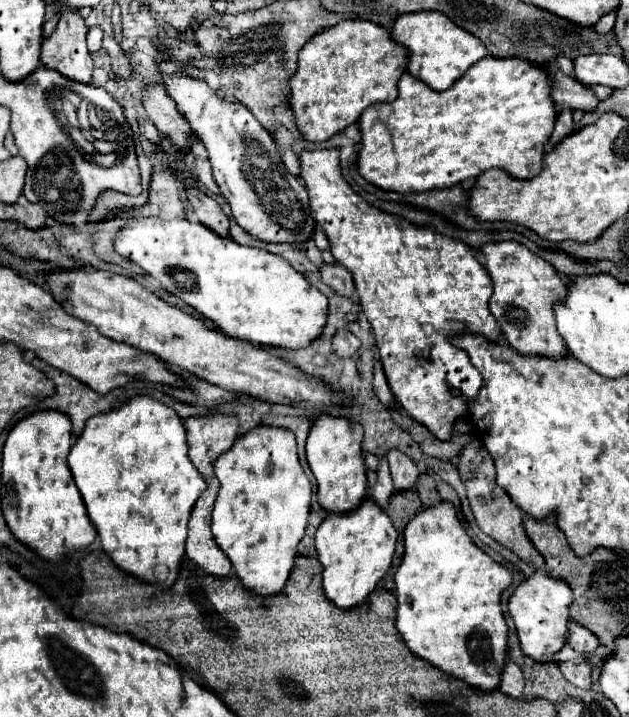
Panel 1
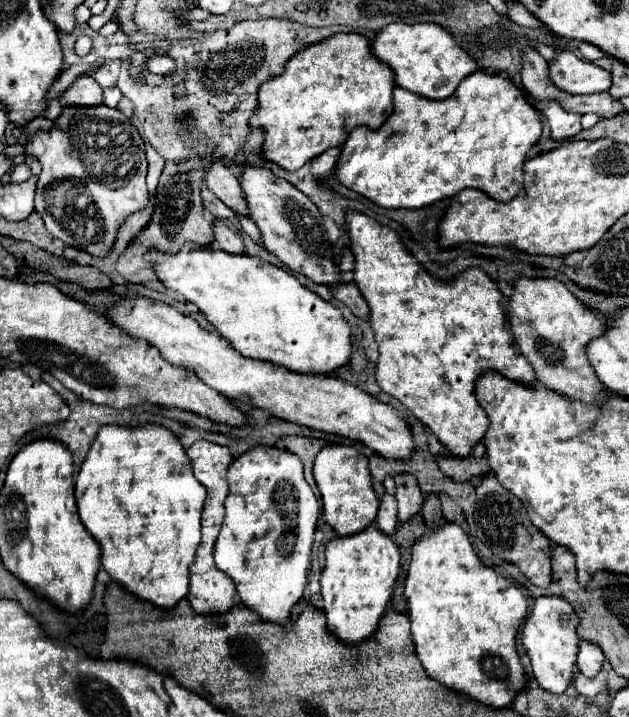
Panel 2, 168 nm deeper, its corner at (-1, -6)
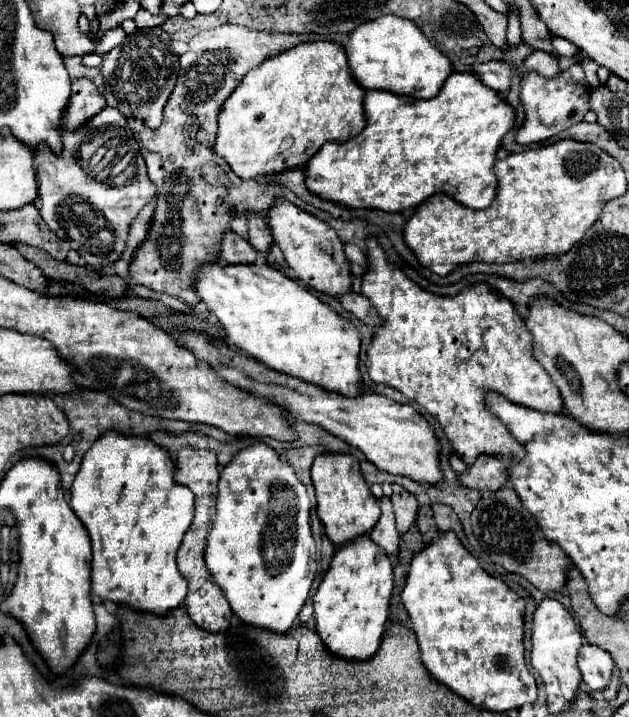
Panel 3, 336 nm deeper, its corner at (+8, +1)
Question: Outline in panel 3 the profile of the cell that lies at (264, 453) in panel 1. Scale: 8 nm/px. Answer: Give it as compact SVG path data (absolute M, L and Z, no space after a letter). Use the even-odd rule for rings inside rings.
M255 442L249 448L239 450L233 460L223 466L217 488L217 514L205 548L205 564L213 576L213 582L223 588L233 612L243 622L273 632L291 630L315 576L311 560L315 542L309 528L311 504L305 484L299 482L293 466L283 456L263 442Z

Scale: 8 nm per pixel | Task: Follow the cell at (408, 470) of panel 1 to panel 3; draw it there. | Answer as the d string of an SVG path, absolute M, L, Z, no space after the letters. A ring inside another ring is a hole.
M393 484L393 510L395 510L395 518L397 518L397 530L403 534L409 530L409 526L415 522L417 518L417 510L419 510L419 502L415 500L415 496L411 492L407 492L405 488L401 488L399 484Z

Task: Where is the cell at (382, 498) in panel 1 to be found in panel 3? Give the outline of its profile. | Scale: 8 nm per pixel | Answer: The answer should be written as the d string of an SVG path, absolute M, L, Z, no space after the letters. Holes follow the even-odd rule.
M383 496L379 500L379 508L381 508L381 518L373 526L369 536L391 556L397 552L397 546L399 546L399 532L395 528L395 516L393 516L393 508L391 508L391 500L387 496Z

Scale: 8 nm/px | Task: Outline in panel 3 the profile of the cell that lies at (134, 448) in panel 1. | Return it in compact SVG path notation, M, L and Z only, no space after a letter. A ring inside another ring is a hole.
M111 430L99 436L99 440L95 440L85 452L81 468L69 490L69 506L91 536L91 590L101 600L127 604L133 610L153 614L165 614L183 602L187 594L187 580L177 568L177 548L183 540L183 534L191 526L195 496L187 486L177 484L175 474L177 464L167 448L157 446L145 436L125 436Z

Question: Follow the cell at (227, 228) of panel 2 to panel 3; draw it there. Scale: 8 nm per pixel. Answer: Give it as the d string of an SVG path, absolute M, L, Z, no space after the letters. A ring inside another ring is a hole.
M225 232L221 238L221 260L225 264L257 262L257 250L239 234Z

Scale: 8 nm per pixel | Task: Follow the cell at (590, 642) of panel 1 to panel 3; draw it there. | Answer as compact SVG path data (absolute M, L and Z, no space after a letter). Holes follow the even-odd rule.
M583 644L579 654L577 654L577 662L579 662L579 670L583 676L583 682L591 688L591 690L603 690L611 678L613 672L613 660L611 656L591 644Z

